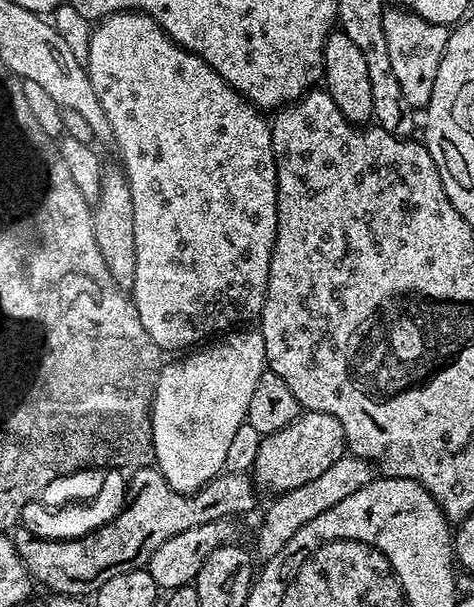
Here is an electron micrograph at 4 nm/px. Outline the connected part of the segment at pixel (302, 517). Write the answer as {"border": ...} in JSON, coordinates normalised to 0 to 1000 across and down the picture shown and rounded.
{"border":[[[726,748],[715,759],[694,769],[694,774],[679,778],[660,792],[582,815],[576,822],[580,825],[565,834],[563,845],[555,850],[555,865],[549,867],[546,878],[538,883],[536,914],[544,921],[549,916],[555,926],[582,921],[610,893],[610,886],[618,886],[618,880],[635,873],[635,867],[660,860],[669,847],[703,840],[703,834],[711,834],[711,827],[724,825],[726,820],[736,820],[736,814],[753,814],[753,807],[762,807],[762,801],[770,801],[783,789],[787,789],[785,766],[751,751]]]}

